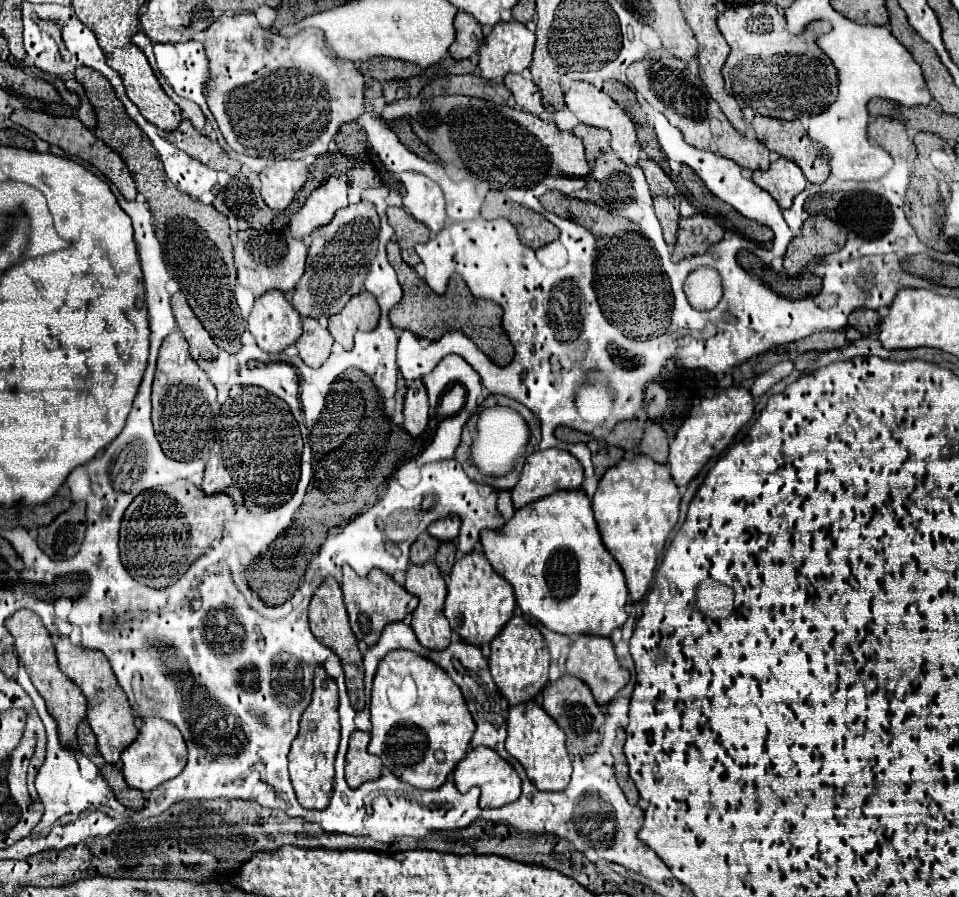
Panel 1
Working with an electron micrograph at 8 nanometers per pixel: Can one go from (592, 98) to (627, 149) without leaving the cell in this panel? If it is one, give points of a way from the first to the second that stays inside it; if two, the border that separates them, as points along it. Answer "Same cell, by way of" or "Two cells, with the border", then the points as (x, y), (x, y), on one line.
Same cell, by way of (611, 124)

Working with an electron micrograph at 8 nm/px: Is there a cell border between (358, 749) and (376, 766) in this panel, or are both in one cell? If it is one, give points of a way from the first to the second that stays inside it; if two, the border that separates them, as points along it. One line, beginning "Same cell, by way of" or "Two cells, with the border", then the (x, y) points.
Same cell, by way of (366, 759)

